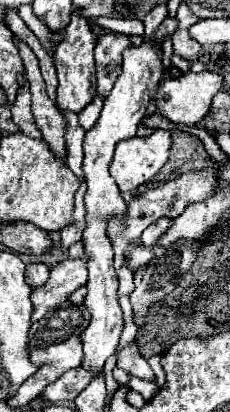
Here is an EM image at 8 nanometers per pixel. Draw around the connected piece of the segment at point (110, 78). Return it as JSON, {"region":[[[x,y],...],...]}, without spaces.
{"region":[[[108,32],[104,36],[98,36],[96,44],[96,76],[98,76],[98,96],[106,98],[112,90],[112,84],[116,82],[120,74],[122,64],[122,50],[130,46],[130,36]]]}

